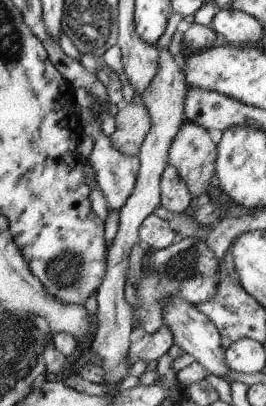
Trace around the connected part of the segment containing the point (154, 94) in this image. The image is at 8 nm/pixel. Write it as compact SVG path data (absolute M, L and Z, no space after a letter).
M167 50L158 52L158 70L155 77L151 80L147 89L139 96L145 111L150 119L150 130L139 153L136 155L140 168L137 171L136 183L131 194L127 197L125 204L118 212L118 227L113 236L111 244L106 250L106 271L101 284L95 290L96 330L90 344L93 351L100 360L99 366L103 369L104 378L102 384L113 384L127 376L126 358L129 348L129 334L132 331L132 321L134 320L134 310L123 297L125 288L125 272L127 272L127 256L133 248L133 244L139 242L138 228L144 218L147 218L160 206L160 174L168 162L168 151L176 133L183 124L184 97L186 96L187 86L184 82L184 75L181 70L181 62L170 56Z

